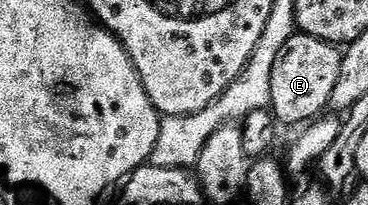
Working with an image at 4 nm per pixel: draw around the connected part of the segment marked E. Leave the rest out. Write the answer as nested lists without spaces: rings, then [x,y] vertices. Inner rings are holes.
[[[300,33],[293,35],[291,41],[287,41],[287,45],[283,45],[283,53],[279,53],[279,57],[275,57],[275,69],[271,69],[271,101],[269,107],[278,124],[308,124],[324,112],[321,111],[324,107],[328,108],[332,104],[335,81],[339,81],[341,56],[342,52],[334,44]]]

